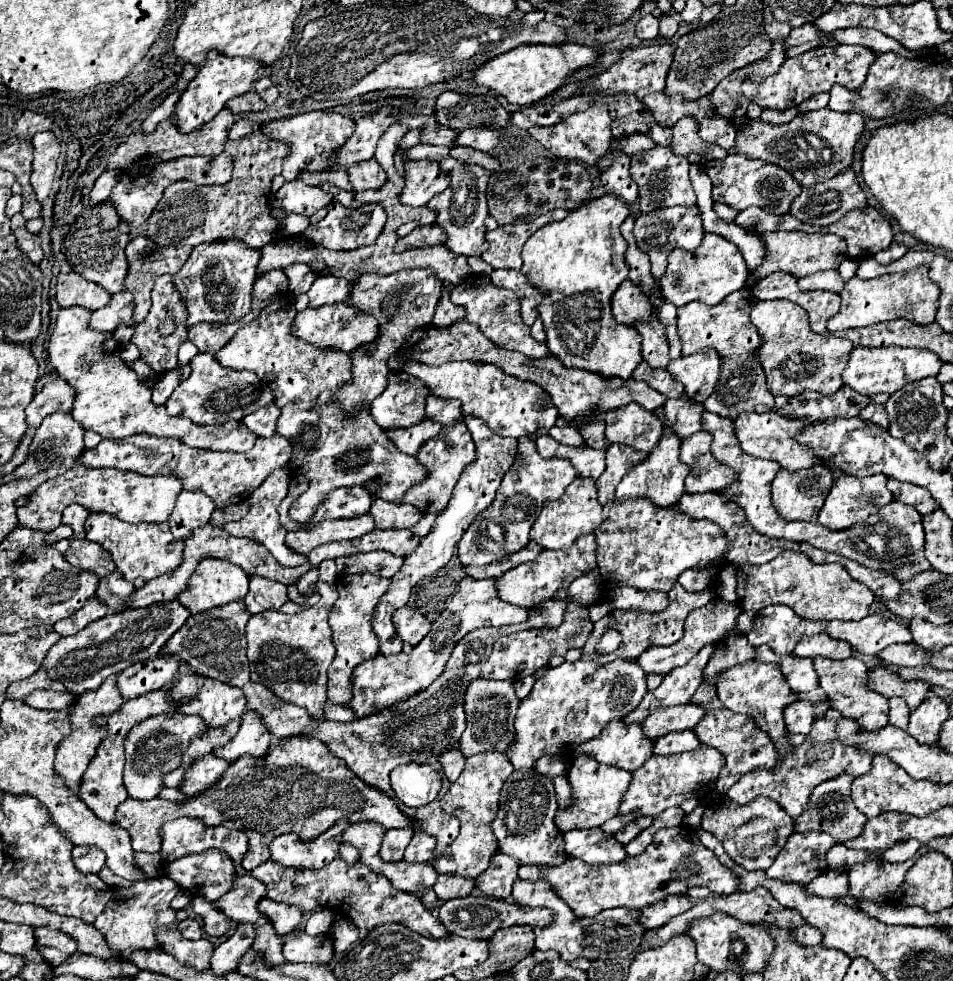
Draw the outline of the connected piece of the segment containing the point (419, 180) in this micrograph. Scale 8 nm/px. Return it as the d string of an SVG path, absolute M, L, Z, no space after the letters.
M408 160L406 162L406 186L402 190L402 204L424 206L434 194L446 190L450 180L440 172L438 162Z

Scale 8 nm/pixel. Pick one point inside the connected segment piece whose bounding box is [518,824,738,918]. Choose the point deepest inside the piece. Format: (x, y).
(676, 860)

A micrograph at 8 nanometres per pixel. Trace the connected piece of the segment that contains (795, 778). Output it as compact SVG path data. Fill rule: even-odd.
M818 716L812 726L812 732L806 736L806 740L800 746L794 748L794 752L790 752L790 756L782 756L778 752L778 756L782 758L778 772L766 772L758 768L758 772L750 772L742 776L742 780L738 780L738 784L734 784L728 790L728 796L740 806L752 802L758 796L772 798L786 810L786 814L790 814L796 820L802 814L802 808L808 804L808 796L818 784L832 780L840 774L848 774L850 778L858 778L866 774L872 768L872 756L858 748L838 744L838 740L834 740L834 724L836 720L822 720L822 716Z

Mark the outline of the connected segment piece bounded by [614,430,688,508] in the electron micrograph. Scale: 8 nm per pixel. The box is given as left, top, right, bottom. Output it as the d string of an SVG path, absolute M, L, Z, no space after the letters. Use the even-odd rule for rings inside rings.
M664 430L662 440L656 444L650 456L644 462L640 462L636 468L632 468L616 486L614 502L624 502L630 498L648 498L654 504L664 506L664 508L678 502L680 496L684 494L684 478L688 476L686 464L682 464L678 458L678 450L680 450L678 436L674 436L670 430Z

